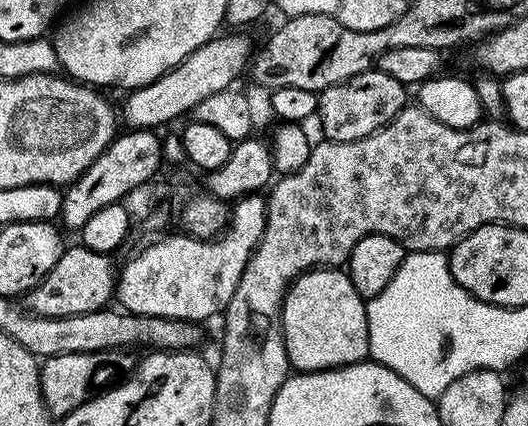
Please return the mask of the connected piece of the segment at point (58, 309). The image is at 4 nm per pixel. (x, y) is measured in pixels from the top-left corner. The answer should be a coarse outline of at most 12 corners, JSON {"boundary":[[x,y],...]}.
{"boundary":[[82,243],[64,248],[25,295],[39,317],[96,313],[117,269]]}

